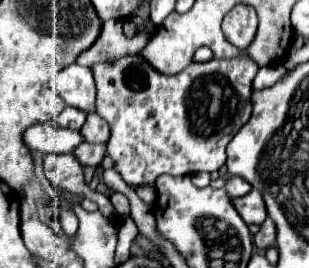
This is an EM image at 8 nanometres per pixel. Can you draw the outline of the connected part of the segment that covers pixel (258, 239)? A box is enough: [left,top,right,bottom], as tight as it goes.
[253,219,277,251]

